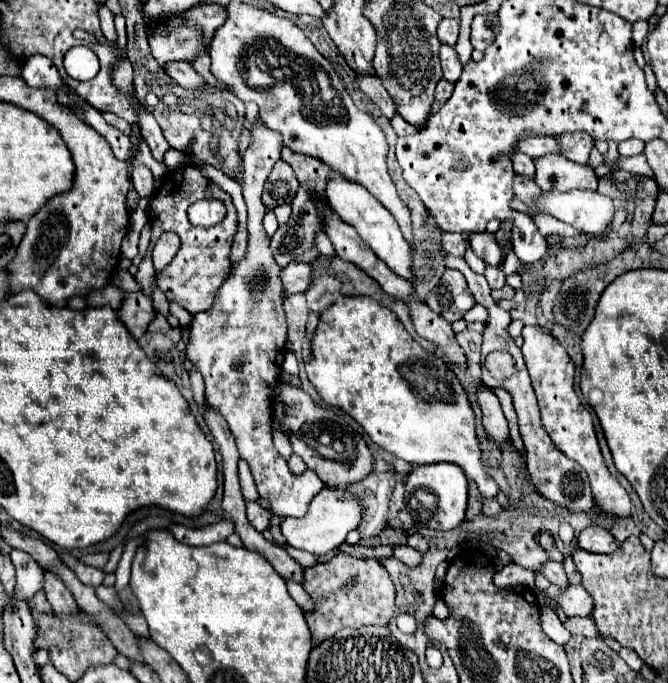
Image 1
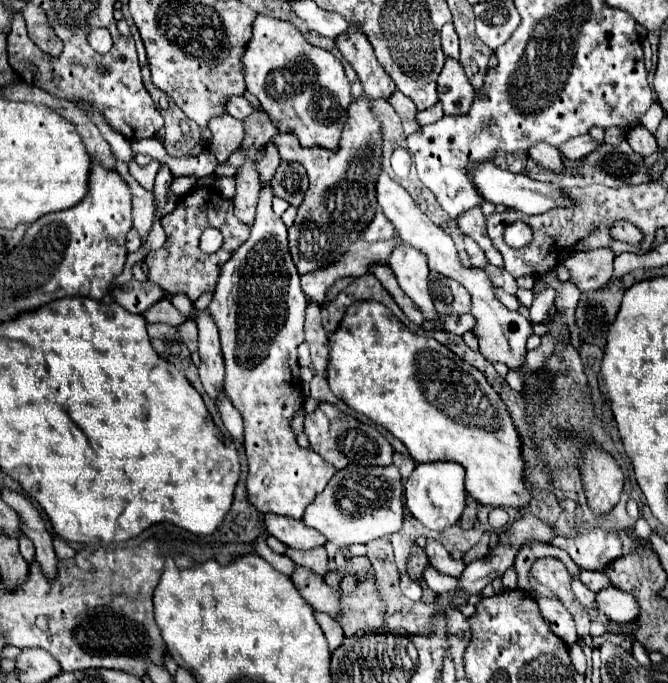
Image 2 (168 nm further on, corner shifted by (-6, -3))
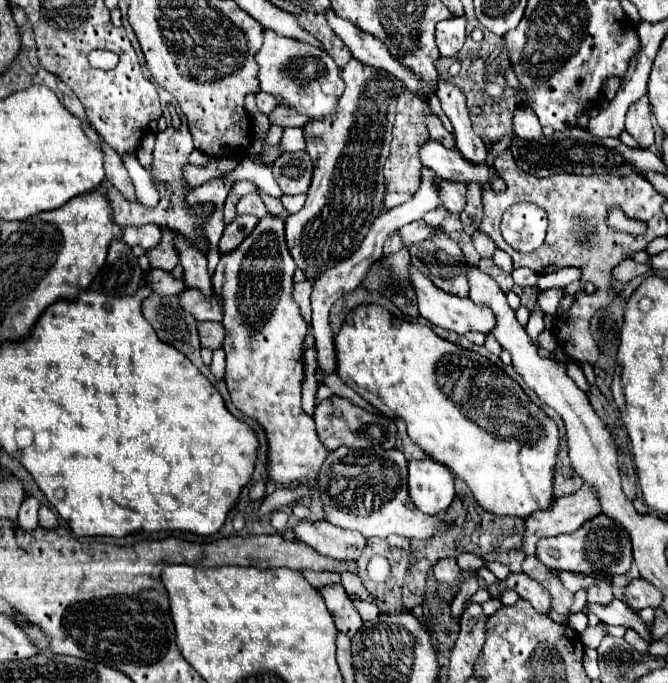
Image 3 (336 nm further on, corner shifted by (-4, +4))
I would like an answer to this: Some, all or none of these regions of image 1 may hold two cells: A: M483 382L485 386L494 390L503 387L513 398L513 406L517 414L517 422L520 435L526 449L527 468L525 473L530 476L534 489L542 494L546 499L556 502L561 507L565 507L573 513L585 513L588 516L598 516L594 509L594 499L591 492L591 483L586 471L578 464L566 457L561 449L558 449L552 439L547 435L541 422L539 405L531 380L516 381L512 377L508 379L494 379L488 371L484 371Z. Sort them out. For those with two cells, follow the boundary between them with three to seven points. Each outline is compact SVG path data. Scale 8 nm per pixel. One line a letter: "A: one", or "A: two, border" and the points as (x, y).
A: one

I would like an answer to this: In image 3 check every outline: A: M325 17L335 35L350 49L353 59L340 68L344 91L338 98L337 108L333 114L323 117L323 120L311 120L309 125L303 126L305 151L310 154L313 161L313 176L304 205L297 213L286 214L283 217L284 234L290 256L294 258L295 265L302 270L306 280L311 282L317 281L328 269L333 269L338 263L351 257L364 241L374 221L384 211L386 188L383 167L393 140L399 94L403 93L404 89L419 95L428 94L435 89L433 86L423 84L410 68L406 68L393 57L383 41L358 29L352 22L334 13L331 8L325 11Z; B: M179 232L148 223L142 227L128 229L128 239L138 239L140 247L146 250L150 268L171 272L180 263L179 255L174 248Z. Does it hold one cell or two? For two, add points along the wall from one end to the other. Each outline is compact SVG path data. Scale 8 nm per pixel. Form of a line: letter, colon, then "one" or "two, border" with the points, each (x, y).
A: two, border (353, 58), (357, 58), (369, 66), (382, 68), (390, 72), (402, 83), (404, 88)
B: two, border (161, 227), (160, 238), (154, 246), (146, 251)

